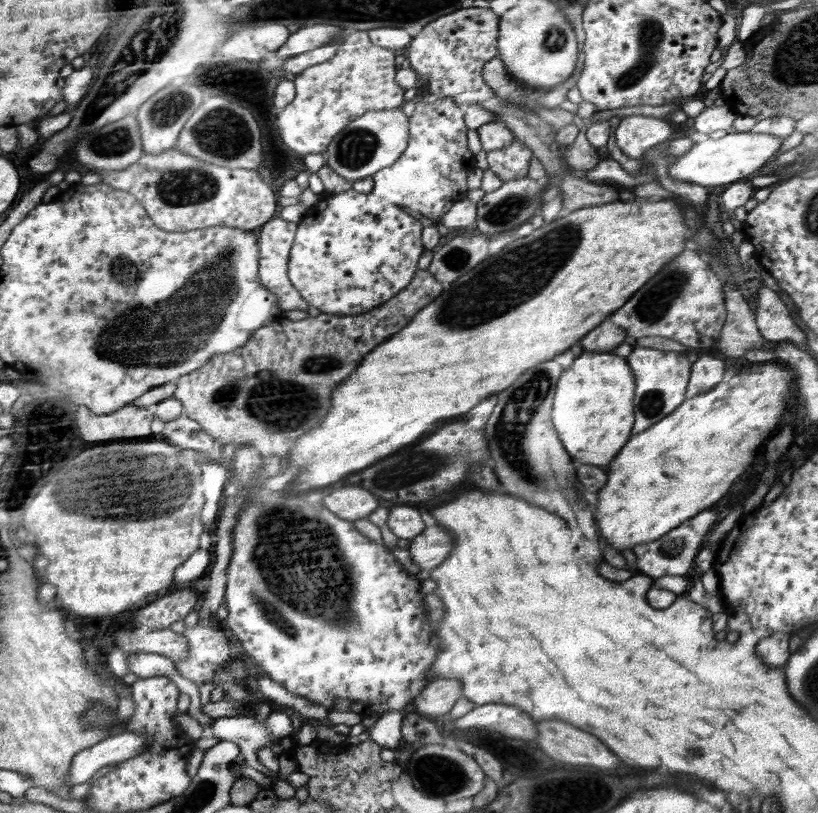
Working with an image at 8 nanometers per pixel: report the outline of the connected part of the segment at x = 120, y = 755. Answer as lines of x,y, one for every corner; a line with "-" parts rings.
122,732
76,754
68,771
67,786
82,784
92,778
101,768
120,764
142,754
148,741
138,732

